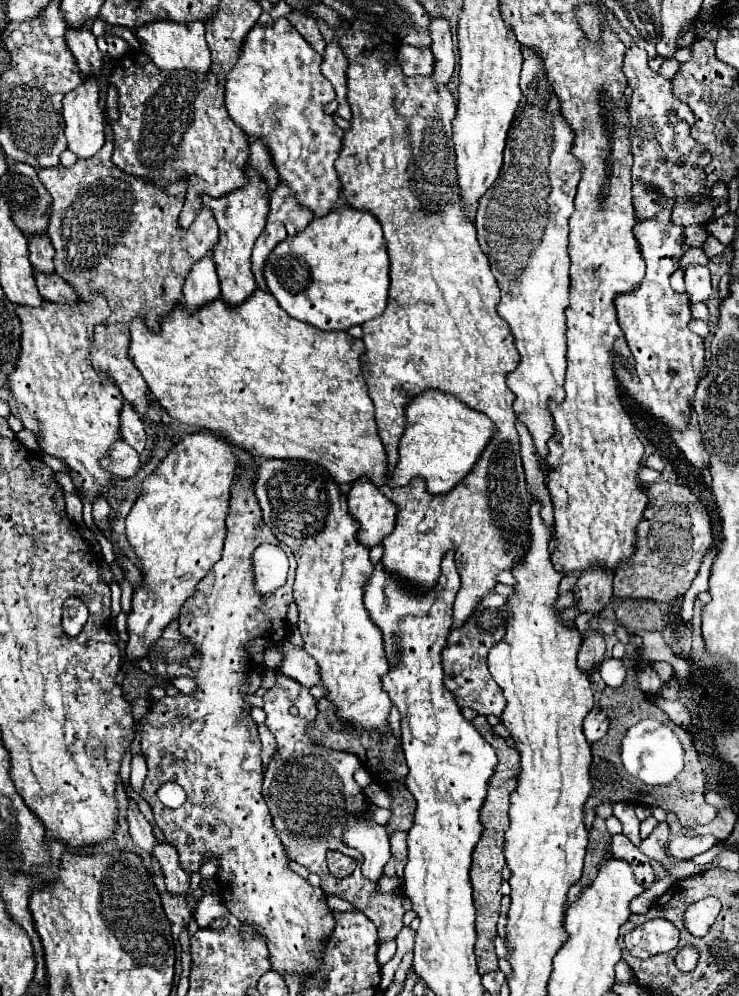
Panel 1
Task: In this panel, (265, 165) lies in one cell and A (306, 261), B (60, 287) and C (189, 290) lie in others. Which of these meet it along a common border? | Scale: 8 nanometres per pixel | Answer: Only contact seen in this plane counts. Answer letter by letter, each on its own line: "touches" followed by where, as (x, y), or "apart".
A: apart
B: apart
C: apart

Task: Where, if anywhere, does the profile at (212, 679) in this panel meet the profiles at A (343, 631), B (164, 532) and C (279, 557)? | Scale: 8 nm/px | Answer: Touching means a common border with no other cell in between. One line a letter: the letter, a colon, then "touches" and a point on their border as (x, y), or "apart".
A: touches (274, 534)
B: touches (223, 544)
C: touches (254, 571)

